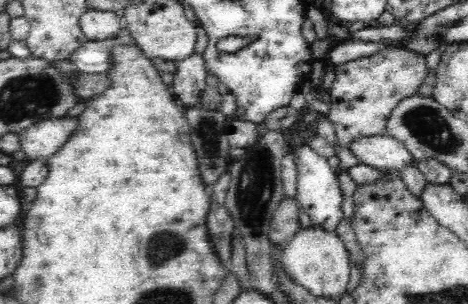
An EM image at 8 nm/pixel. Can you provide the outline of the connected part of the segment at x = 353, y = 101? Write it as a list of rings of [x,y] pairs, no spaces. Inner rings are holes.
[[[381,47],[375,53],[359,56],[335,70],[337,77],[331,86],[331,111],[327,118],[333,122],[337,139],[343,146],[357,136],[383,135],[393,106],[403,98],[417,94],[430,71],[427,53],[409,47]]]

